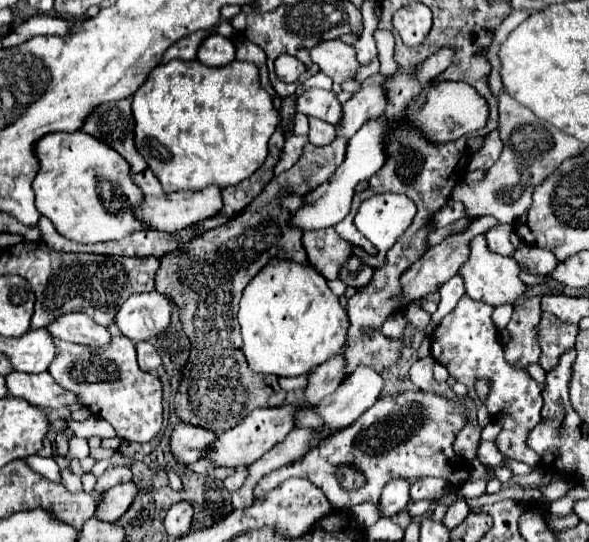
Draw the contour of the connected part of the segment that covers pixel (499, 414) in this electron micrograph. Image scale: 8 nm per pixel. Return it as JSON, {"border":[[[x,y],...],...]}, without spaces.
{"border":[[[466,293],[461,297],[456,307],[440,322],[440,326],[434,330],[432,334],[432,348],[430,348],[430,354],[436,362],[440,362],[442,366],[448,368],[448,372],[462,384],[468,386],[468,390],[474,388],[474,380],[476,378],[484,378],[490,382],[490,394],[488,394],[488,400],[486,400],[486,406],[488,406],[488,412],[492,416],[494,422],[498,422],[502,426],[502,432],[498,434],[496,438],[496,444],[498,444],[498,450],[506,456],[506,458],[512,458],[512,460],[518,460],[518,462],[524,462],[528,466],[540,466],[540,456],[526,444],[526,438],[528,434],[532,432],[532,428],[540,422],[540,410],[542,410],[542,396],[540,396],[540,388],[538,384],[526,376],[526,372],[510,366],[506,360],[504,360],[504,346],[500,344],[500,336],[498,336],[498,330],[496,326],[492,324],[492,312],[494,308],[488,306],[483,302],[477,302],[472,300]]]}

